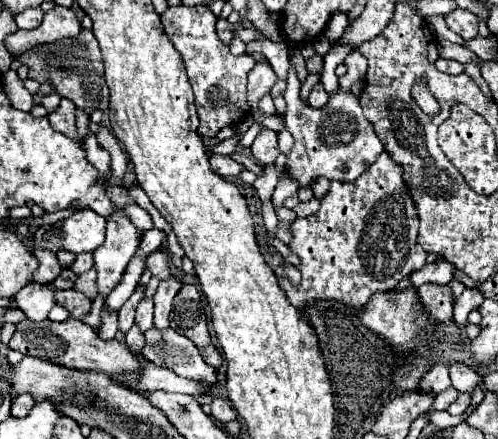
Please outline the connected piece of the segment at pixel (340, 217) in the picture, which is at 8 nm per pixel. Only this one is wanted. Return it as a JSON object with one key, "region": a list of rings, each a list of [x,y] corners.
{"region":[[[384,151],[378,161],[368,167],[366,173],[362,173],[356,181],[332,181],[328,193],[320,199],[320,209],[314,215],[296,219],[290,225],[292,239],[288,247],[300,259],[300,265],[296,269],[300,271],[302,279],[300,285],[292,285],[288,279],[284,279],[284,263],[278,265],[276,275],[282,289],[286,291],[288,301],[294,307],[308,307],[310,301],[340,301],[344,305],[360,309],[372,293],[392,291],[402,277],[424,267],[426,251],[418,243],[418,213],[402,173],[402,165],[394,163]]]}

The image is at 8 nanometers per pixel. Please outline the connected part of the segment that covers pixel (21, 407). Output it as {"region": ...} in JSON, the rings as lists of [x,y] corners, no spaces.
{"region":[[[28,395],[18,397],[18,399],[12,401],[12,417],[28,417],[32,407],[34,407],[32,397],[28,397]]]}

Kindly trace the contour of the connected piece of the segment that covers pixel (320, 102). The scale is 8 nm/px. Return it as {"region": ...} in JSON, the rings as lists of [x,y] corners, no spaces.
{"region":[[[320,83],[314,85],[314,89],[310,91],[310,107],[320,109],[320,107],[326,105],[326,101],[328,101],[328,93],[324,91],[324,87]]]}

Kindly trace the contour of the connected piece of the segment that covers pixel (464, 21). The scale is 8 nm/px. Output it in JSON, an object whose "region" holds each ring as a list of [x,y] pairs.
{"region":[[[458,7],[450,15],[446,15],[446,25],[450,27],[450,31],[458,33],[466,41],[478,37],[478,17],[466,9]]]}

